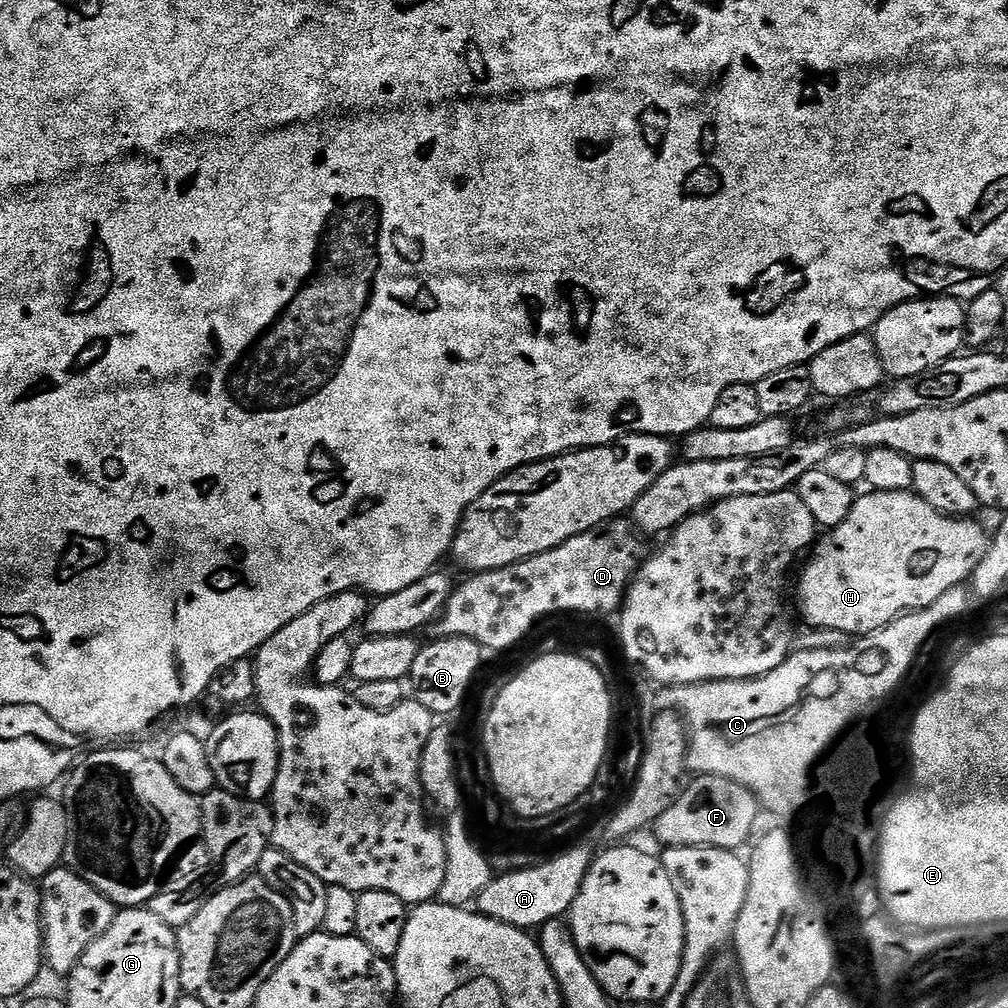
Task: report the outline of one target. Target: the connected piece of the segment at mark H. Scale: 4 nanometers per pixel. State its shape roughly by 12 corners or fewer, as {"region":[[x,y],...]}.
{"region":[[865,491],[800,576],[854,638],[971,577],[990,539],[915,492]]}

